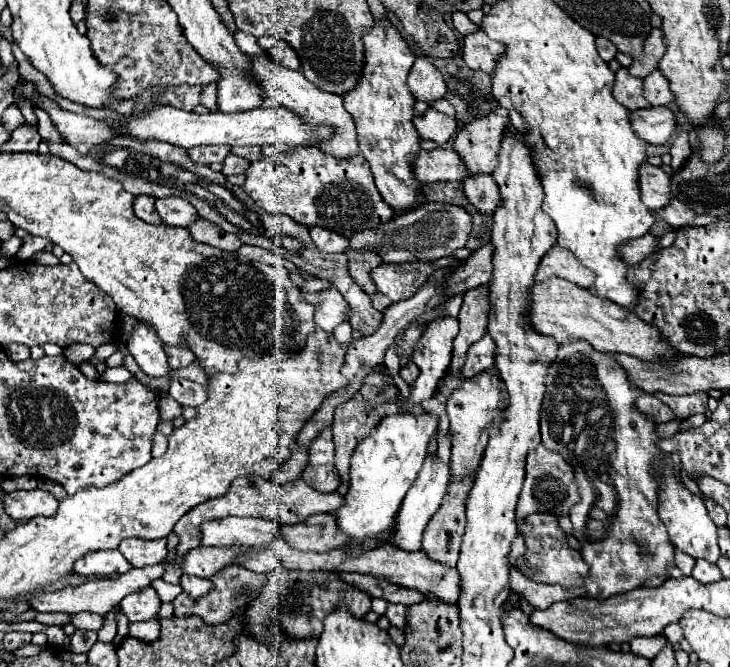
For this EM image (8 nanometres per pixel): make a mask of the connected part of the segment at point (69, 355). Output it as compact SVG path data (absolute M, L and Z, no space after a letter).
M70 345L70 347L64 349L64 355L70 363L80 365L82 361L86 361L94 355L94 347L90 347L90 345Z

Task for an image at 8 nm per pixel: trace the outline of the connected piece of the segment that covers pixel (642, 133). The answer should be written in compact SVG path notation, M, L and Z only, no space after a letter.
M648 107L630 113L632 127L638 137L648 143L662 145L666 143L676 131L676 115L668 107Z

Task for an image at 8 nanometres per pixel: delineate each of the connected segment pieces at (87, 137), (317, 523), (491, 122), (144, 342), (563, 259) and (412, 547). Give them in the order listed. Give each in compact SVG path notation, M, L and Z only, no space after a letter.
M48 97L42 99L40 107L50 113L50 119L54 123L54 127L60 131L62 139L72 143L74 147L78 147L80 153L88 153L94 145L100 145L100 143L108 141L110 137L114 137L114 133L110 133L110 129L106 125L102 125L100 121L86 117L86 115L76 115L76 113L64 111L62 107L58 107L58 103L54 103Z
M318 513L308 517L298 525L280 527L286 543L298 551L332 551L346 543L344 533L338 531L336 519L332 513Z
M496 107L488 115L470 121L456 133L454 151L462 157L470 173L492 173L496 169L496 155L508 123L508 109Z
M138 323L136 331L128 339L128 349L148 377L170 377L172 369L168 365L164 345L146 323Z
M554 245L540 261L536 281L544 281L548 277L562 277L568 279L580 287L590 287L594 281L594 275L590 269L586 269L572 253L560 245Z
M426 457L422 471L418 473L414 485L410 487L410 493L406 493L406 497L402 501L402 509L400 509L398 517L396 517L398 521L394 525L390 545L394 545L396 549L402 549L402 551L408 551L408 553L414 553L414 551L422 549L422 533L424 533L430 517L440 507L442 497L446 493L448 481L450 481L450 467L440 463L436 457Z

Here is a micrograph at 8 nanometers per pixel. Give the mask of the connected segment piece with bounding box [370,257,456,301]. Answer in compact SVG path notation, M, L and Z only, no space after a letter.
M444 257L430 263L422 263L422 261L402 263L402 265L382 263L380 267L372 269L370 277L374 279L378 291L384 293L390 301L402 301L402 299L410 299L424 285L430 273L454 263L456 263L454 257Z

